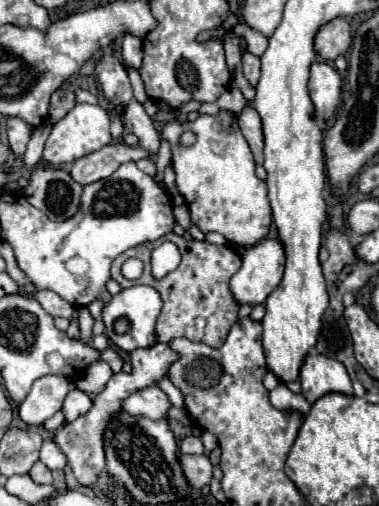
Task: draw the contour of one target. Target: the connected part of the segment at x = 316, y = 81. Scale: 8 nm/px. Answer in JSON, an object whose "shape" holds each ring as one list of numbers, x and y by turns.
{"shape":[[315,61,311,65,309,95,315,105,315,115,327,121,341,99,341,77,337,69,331,67,329,63]]}

